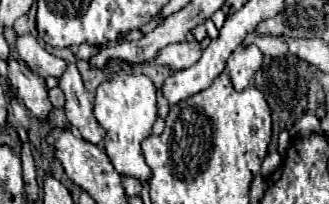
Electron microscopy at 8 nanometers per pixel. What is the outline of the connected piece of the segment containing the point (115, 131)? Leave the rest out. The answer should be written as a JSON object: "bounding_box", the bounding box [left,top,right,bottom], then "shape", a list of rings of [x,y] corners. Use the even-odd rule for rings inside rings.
{"bounding_box":[94,70,156,180],"shape":[[[130,70],[114,72],[96,88],[94,116],[106,130],[104,150],[112,166],[120,174],[128,174],[138,180],[150,180],[152,170],[144,160],[140,144],[146,136],[150,136],[150,130],[156,122],[156,88],[152,80],[146,74],[134,74]]]}

